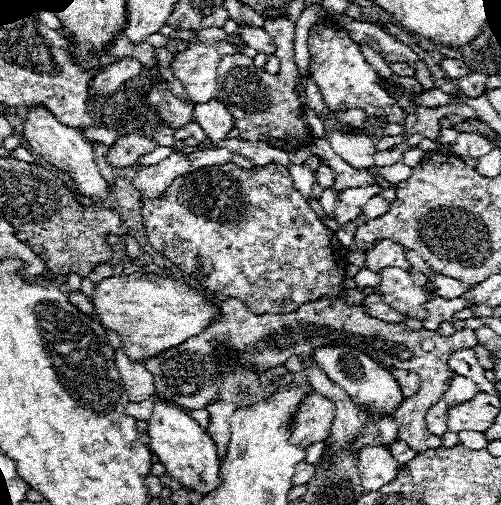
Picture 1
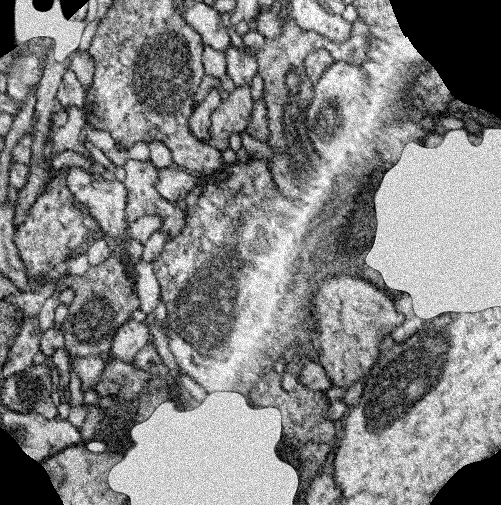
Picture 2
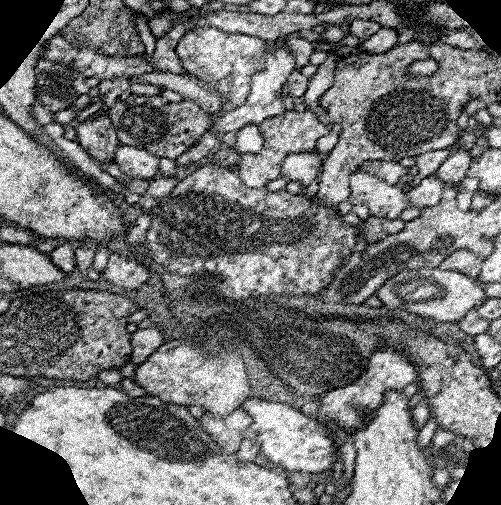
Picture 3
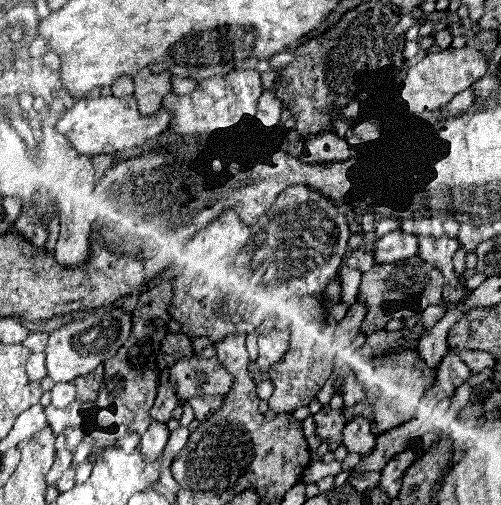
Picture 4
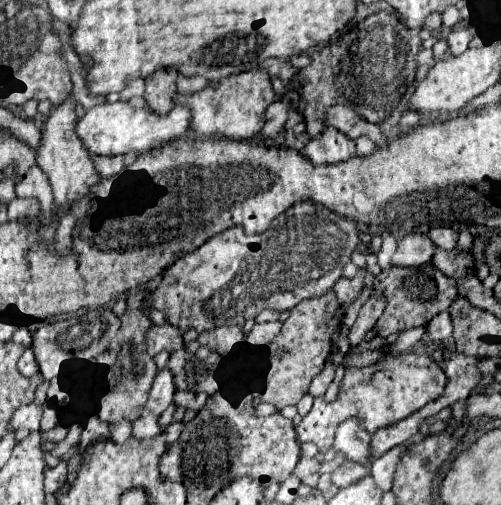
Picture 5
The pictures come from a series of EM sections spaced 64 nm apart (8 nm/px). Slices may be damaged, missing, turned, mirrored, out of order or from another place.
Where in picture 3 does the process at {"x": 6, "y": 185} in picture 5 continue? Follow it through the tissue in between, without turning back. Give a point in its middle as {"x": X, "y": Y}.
{"x": 423, "y": 437}

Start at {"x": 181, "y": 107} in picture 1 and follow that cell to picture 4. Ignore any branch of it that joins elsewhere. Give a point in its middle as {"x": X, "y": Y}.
{"x": 439, "y": 253}

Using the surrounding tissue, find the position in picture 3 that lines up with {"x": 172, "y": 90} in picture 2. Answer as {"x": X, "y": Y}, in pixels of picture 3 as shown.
{"x": 391, "y": 132}

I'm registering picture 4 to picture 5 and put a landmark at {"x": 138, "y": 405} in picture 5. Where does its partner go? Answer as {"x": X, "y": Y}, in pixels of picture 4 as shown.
{"x": 146, "y": 410}

